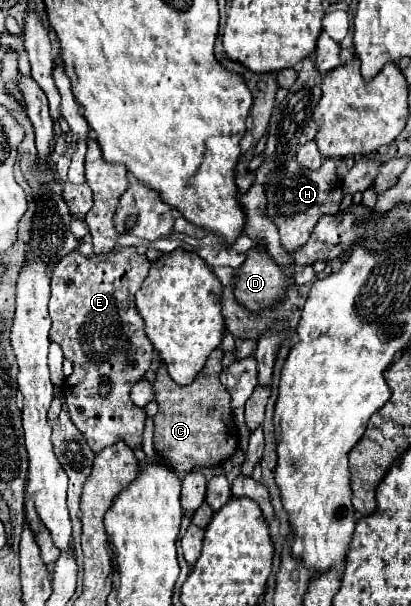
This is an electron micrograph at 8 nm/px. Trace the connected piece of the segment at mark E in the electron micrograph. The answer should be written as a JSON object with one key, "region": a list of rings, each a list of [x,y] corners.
{"region":[[[135,247],[115,249],[107,255],[91,255],[85,257],[79,251],[69,253],[61,259],[51,275],[51,299],[49,299],[49,313],[51,313],[51,331],[49,339],[59,343],[63,349],[65,359],[73,361],[73,375],[65,381],[63,393],[65,403],[69,409],[69,417],[73,425],[85,435],[89,447],[99,453],[101,449],[115,445],[117,441],[125,441],[131,449],[141,447],[143,429],[145,429],[145,411],[135,407],[129,399],[131,387],[143,379],[149,371],[153,345],[143,331],[143,319],[135,309],[135,293],[141,287],[143,279],[151,261],[137,253]]]}

